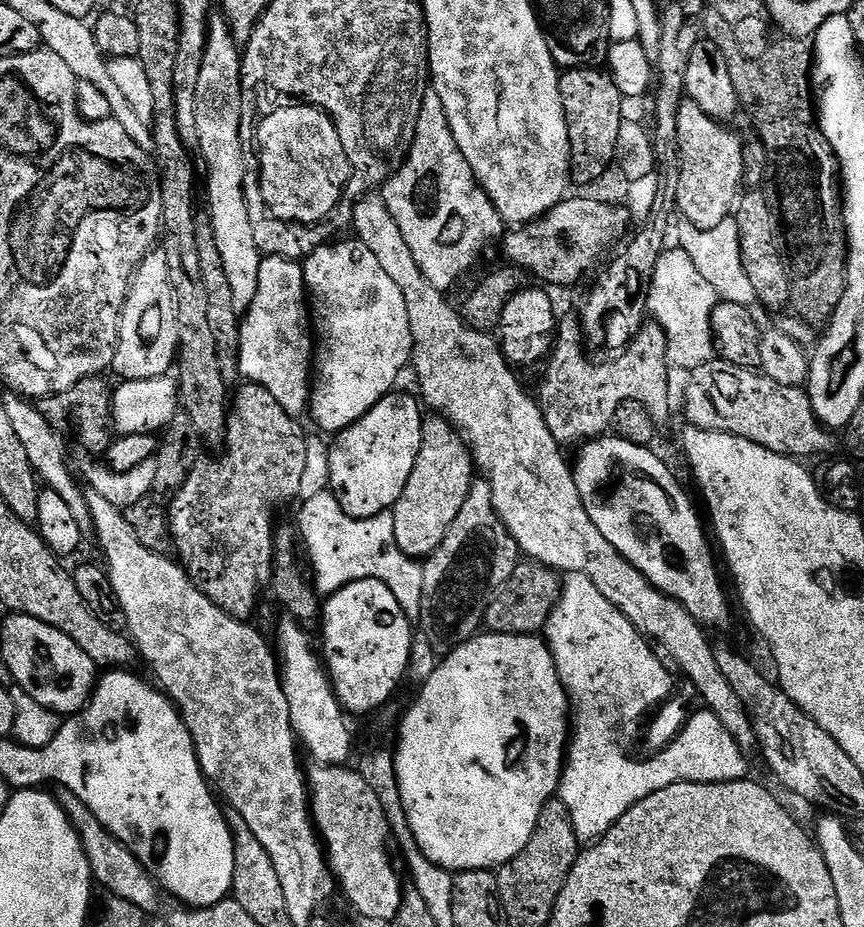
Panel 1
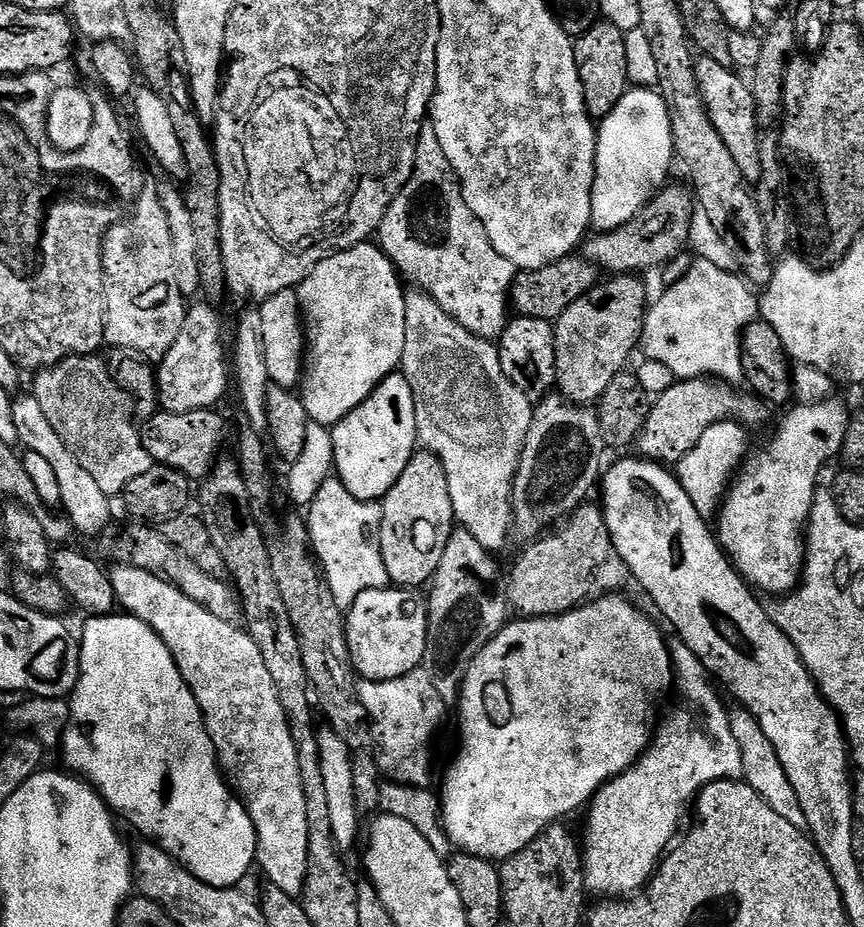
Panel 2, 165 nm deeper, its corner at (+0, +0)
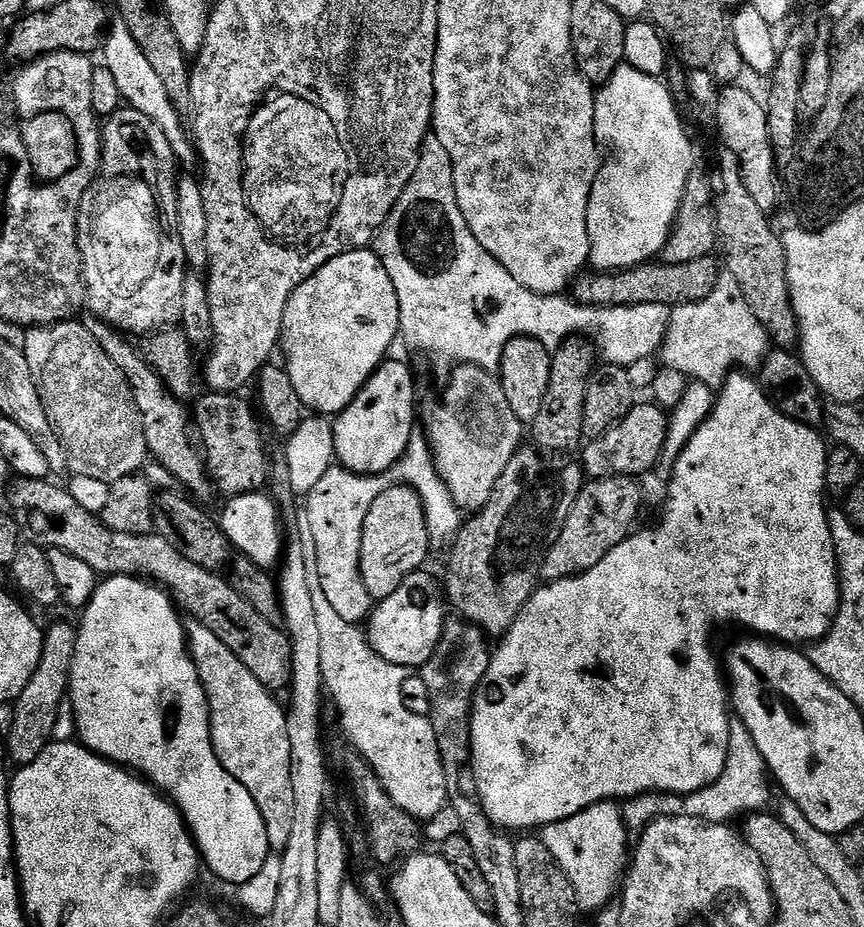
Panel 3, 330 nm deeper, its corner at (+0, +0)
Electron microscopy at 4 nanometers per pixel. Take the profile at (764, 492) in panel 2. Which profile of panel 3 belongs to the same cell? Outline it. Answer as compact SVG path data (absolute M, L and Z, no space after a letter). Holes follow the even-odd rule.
M737 370L728 377L728 381L726 381L723 388L719 389L718 395L715 397L712 413L704 419L703 424L689 438L687 444L679 449L680 457L677 458L676 465L672 468L672 481L668 484L668 497L664 500L664 513L660 516L660 524L654 525L653 528L642 529L643 527L641 527L639 530L633 531L632 535L627 536L621 544L614 546L614 550L610 550L610 554L606 554L606 558L602 558L602 562L598 562L598 566L594 566L594 570L586 570L577 576L571 576L565 580L553 580L545 583L543 586L537 587L536 593L526 602L526 606L518 614L514 626L510 626L510 630L497 643L500 644L497 648L495 645L490 666L478 686L475 698L472 699L472 721L470 722L472 758L470 769L472 768L472 776L476 779L476 789L474 789L474 792L478 797L478 803L484 809L489 820L497 828L501 830L513 830L512 828L543 830L547 824L553 824L559 820L570 818L574 814L578 814L582 810L586 810L603 800L627 802L633 796L647 796L649 794L689 796L698 790L708 788L715 780L719 780L720 775L728 768L730 730L734 726L733 717L730 715L730 688L726 683L726 676L722 671L721 661L720 664L716 661L716 652L712 649L712 627L715 624L737 624L738 627L745 628L748 631L745 633L755 634L757 637L767 638L773 642L789 646L811 646L817 640L823 640L827 632L832 629L832 623L836 621L836 616L840 613L840 571L836 565L836 551L834 550L834 542L832 541L830 526L828 525L829 509L827 507L824 508L824 496L826 497L826 462L828 461L830 448L826 443L825 437L817 429L811 428L809 424L799 424L783 416L775 404L768 399L763 387L753 377L752 381L748 376L751 375Z

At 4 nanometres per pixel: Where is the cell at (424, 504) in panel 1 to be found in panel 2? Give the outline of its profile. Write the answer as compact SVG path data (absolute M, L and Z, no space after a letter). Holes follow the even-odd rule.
M418 450L406 462L406 470L402 470L402 478L394 482L394 486L384 495L380 508L380 546L382 562L386 562L386 574L395 587L405 590L420 590L431 581L438 570L438 562L442 562L442 550L446 550L446 542L450 542L456 515L454 502L450 502L450 485L446 482L446 470L442 470L440 460L430 451Z

